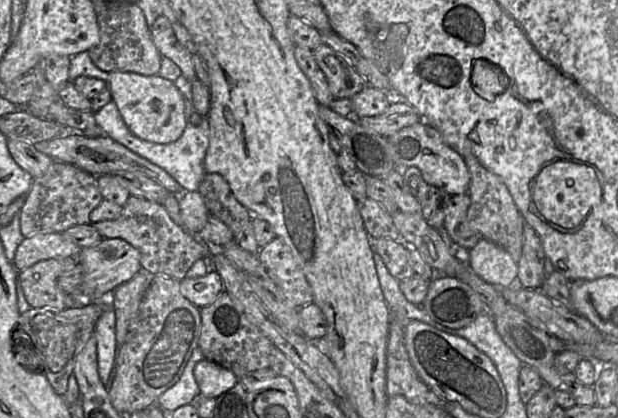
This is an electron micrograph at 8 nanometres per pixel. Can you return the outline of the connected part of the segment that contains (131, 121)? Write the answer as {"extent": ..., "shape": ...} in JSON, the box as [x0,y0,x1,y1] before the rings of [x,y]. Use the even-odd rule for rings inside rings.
{"extent":[107,72,188,144],"shape":[[[132,72],[109,73],[107,89],[130,131],[140,139],[168,144],[183,133],[188,121],[185,115],[185,99],[173,81],[152,75],[144,76]]]}

